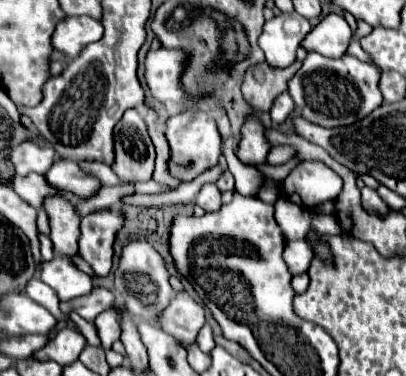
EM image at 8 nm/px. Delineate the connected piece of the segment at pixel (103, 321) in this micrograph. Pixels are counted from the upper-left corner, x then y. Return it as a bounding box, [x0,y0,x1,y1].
[95,311,121,351]

